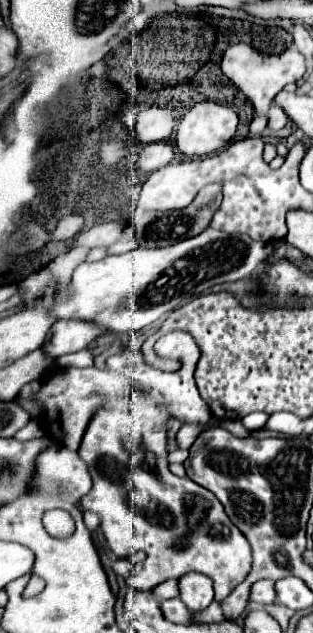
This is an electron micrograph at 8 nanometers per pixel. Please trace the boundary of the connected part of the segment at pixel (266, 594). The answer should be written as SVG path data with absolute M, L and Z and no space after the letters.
M258 581L252 587L252 601L256 601L258 605L270 605L276 603L276 589L274 589L274 581Z

